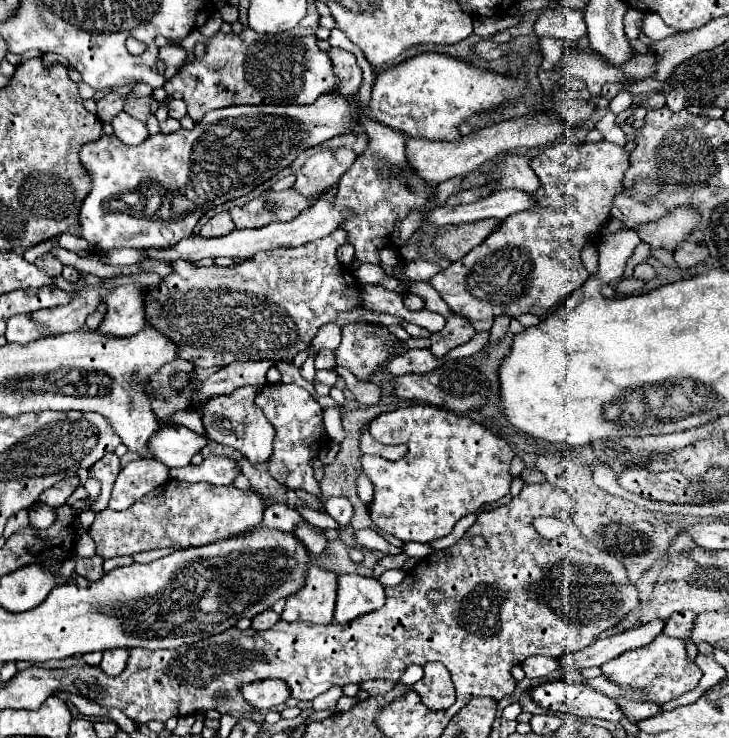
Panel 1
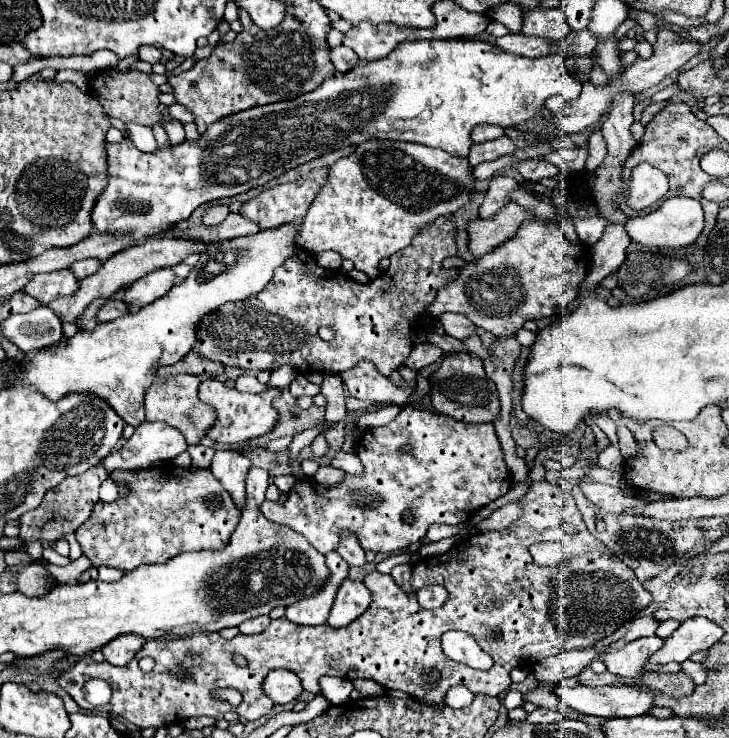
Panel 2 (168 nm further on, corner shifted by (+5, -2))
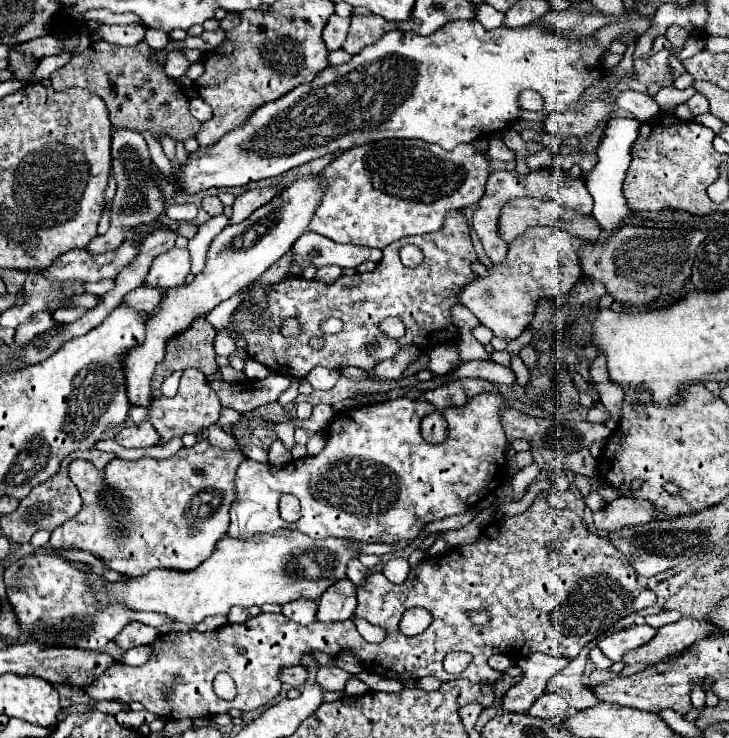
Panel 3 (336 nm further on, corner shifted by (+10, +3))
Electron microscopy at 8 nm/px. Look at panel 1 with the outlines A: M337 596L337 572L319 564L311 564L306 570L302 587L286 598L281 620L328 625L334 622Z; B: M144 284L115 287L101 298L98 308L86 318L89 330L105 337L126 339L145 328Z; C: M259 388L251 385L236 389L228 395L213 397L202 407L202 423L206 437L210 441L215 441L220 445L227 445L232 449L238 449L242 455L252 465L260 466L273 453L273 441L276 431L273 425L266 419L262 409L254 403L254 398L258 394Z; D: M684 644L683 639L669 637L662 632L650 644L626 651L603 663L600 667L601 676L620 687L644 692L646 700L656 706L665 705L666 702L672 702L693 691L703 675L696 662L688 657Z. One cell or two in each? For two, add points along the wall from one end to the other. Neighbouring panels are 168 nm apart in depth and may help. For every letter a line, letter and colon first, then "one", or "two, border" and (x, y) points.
A: one
B: two, border (101, 302), (105, 304), (106, 309), (100, 324), (95, 330)
C: one
D: one

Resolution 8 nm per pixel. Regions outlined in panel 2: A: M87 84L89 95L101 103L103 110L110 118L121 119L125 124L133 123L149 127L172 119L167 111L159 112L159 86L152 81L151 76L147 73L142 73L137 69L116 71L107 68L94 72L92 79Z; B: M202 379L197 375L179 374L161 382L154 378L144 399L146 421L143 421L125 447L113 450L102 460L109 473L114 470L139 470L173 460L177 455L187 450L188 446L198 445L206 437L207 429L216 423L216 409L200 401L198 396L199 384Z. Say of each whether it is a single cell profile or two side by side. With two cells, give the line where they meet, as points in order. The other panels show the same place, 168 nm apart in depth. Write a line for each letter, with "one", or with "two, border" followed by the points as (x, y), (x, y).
A: one
B: two, border (146, 420), (159, 420), (173, 426), (181, 434), (187, 446)

